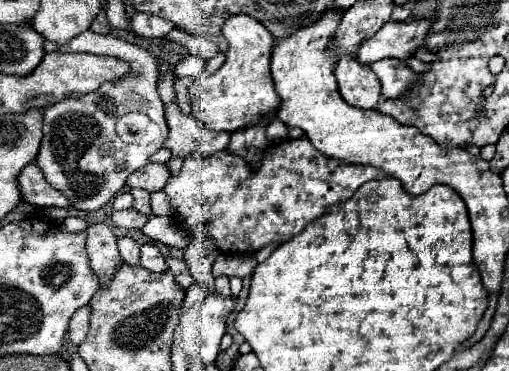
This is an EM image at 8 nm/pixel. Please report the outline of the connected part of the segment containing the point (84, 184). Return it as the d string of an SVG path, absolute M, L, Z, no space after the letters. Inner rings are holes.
M80 34L68 46L60 46L62 52L92 52L92 54L114 54L132 62L132 78L124 78L124 82L106 83L96 90L96 94L84 94L76 102L74 114L74 98L72 98L72 120L70 120L70 98L58 102L56 106L48 106L42 118L42 144L36 156L36 166L44 174L46 182L60 190L72 208L92 212L112 200L126 184L126 178L148 164L148 158L162 148L168 138L168 126L164 118L164 104L156 92L158 80L158 64L156 58L150 56L148 50L142 50L122 38L112 34ZM140 112L146 114L158 126L158 134L152 140L138 140L138 142L124 142L116 134L116 122L120 116ZM88 130L88 138L86 138Z

